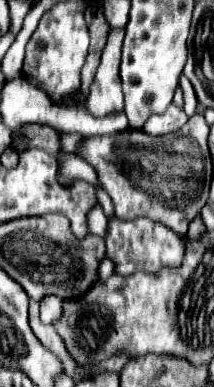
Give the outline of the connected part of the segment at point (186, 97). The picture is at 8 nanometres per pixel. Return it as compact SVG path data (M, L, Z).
M181 75L181 79L179 79L179 87L181 87L181 91L183 91L183 101L185 101L183 109L185 109L185 113L191 117L191 115L195 113L197 99L195 99L195 91L193 91L193 87L191 87L191 83L189 83L189 79L187 79L185 75Z

